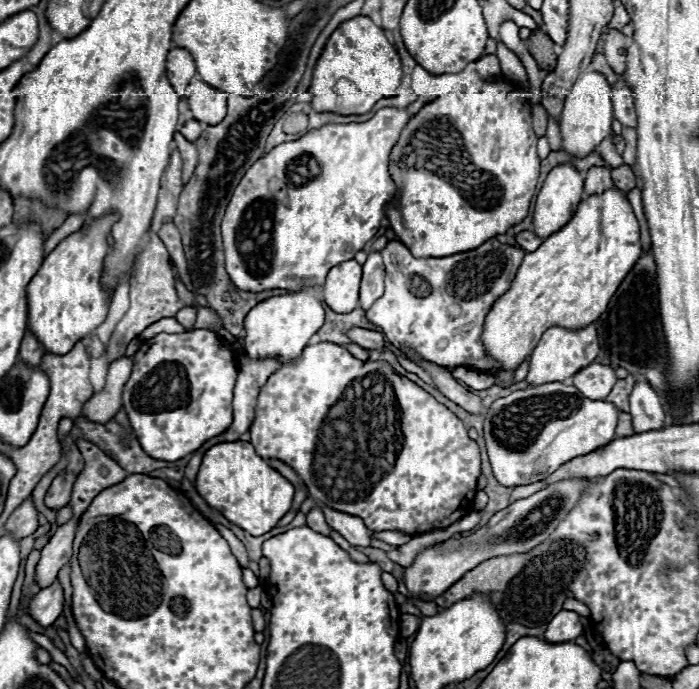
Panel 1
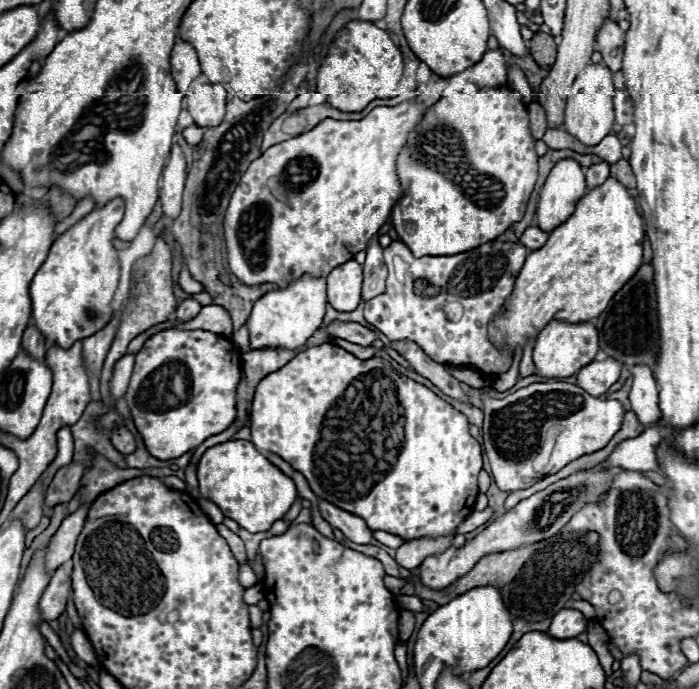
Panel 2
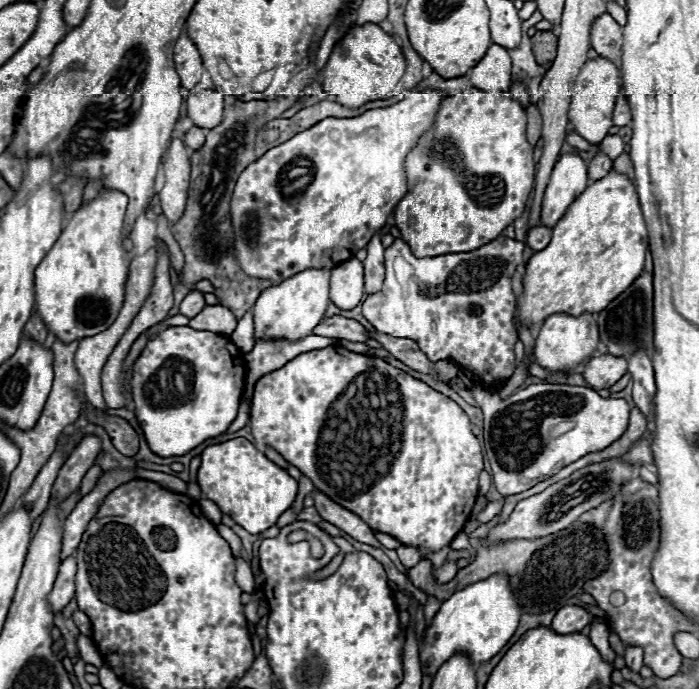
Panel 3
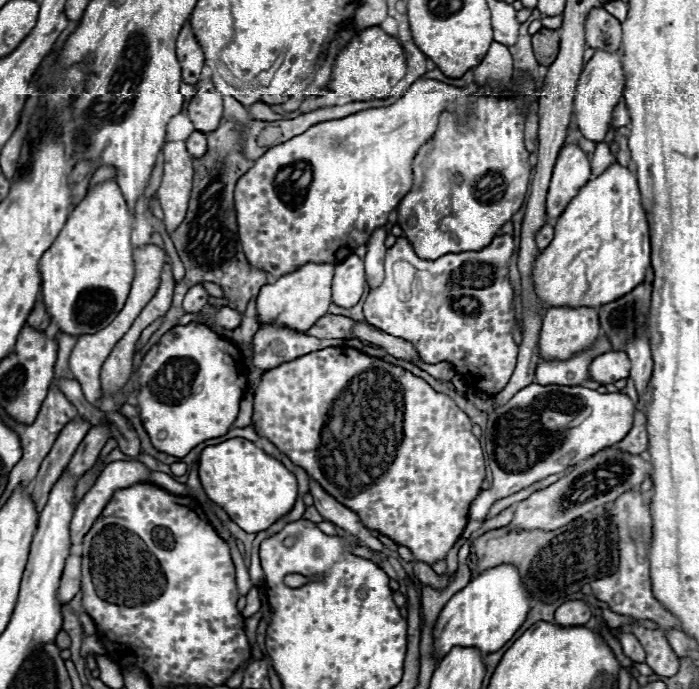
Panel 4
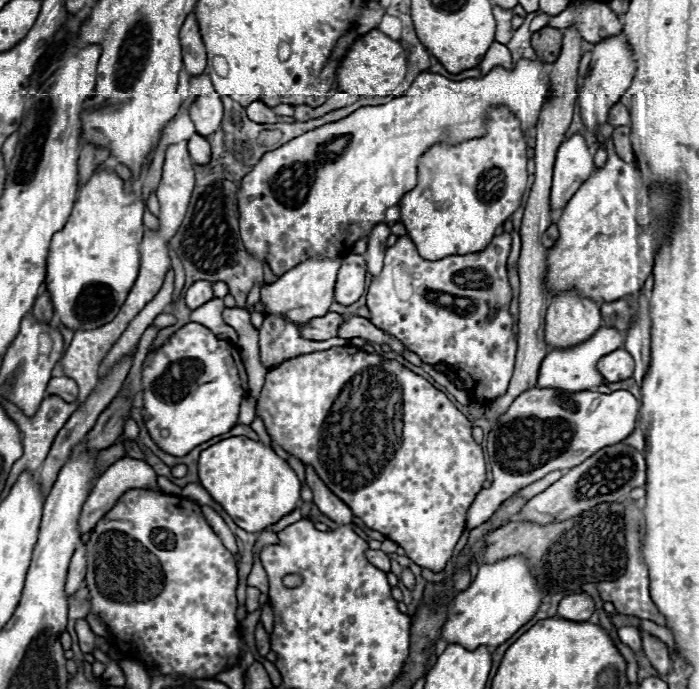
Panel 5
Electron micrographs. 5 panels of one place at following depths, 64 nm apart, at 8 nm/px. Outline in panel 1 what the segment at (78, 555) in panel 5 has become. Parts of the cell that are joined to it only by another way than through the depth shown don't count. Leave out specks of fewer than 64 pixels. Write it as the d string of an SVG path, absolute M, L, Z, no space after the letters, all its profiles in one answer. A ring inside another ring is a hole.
M54 580L50 586L42 588L30 604L30 616L40 626L50 626L54 620L62 614L64 608L64 592L60 586L60 580Z

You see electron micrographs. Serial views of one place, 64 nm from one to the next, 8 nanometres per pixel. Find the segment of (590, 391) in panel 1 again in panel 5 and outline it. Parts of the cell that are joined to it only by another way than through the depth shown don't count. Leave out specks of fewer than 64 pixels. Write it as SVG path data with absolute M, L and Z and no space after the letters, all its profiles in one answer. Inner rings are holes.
M618 348L598 362L598 370L606 382L628 380L634 372L634 358L624 348Z

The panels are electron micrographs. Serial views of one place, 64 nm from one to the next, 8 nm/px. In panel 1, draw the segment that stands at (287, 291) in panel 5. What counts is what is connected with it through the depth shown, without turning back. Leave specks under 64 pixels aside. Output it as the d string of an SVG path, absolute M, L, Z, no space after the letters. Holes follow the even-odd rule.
M304 286L294 292L286 292L280 296L266 298L264 302L258 302L244 320L244 350L250 358L284 358L284 362L296 360L302 350L306 348L312 334L320 330L324 324L324 308L322 308L322 296L318 288Z

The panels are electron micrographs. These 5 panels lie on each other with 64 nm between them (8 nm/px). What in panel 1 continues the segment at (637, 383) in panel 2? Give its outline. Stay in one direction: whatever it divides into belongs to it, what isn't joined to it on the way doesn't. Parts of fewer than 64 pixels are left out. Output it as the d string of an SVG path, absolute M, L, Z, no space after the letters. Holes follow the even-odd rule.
M636 374L636 378L638 380L630 394L630 414L632 414L634 432L664 428L666 412L660 404L656 390L650 386L650 382L642 374Z

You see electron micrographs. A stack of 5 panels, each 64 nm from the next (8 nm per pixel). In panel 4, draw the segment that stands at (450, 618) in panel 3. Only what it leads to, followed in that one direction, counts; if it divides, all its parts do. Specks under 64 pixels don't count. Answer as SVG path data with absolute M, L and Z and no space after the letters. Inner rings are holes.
M500 564L484 570L480 576L470 580L466 588L454 594L442 608L434 628L436 658L440 660L454 646L476 646L484 654L496 652L524 624L530 612L530 602L532 596L514 564Z

